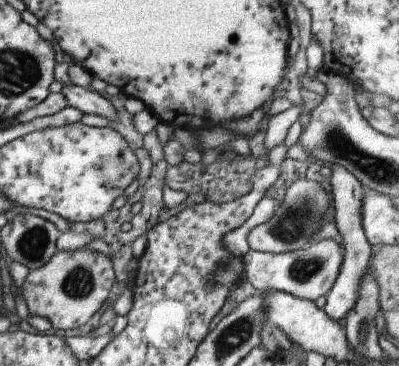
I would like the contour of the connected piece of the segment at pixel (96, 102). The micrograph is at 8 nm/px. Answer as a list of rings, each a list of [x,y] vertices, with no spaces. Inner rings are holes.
[[[63,84],[61,93],[65,95],[69,106],[79,109],[81,113],[94,113],[109,121],[109,124],[115,123],[118,118],[118,111],[115,110],[109,100],[98,92],[92,90],[91,87],[80,87],[76,84]]]

